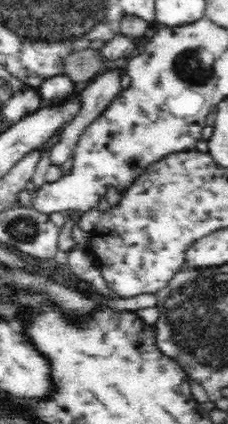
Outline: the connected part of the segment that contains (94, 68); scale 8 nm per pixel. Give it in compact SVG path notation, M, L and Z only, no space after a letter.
M83 49L68 55L64 63L64 75L73 81L76 91L86 85L104 71L103 58L98 50Z

